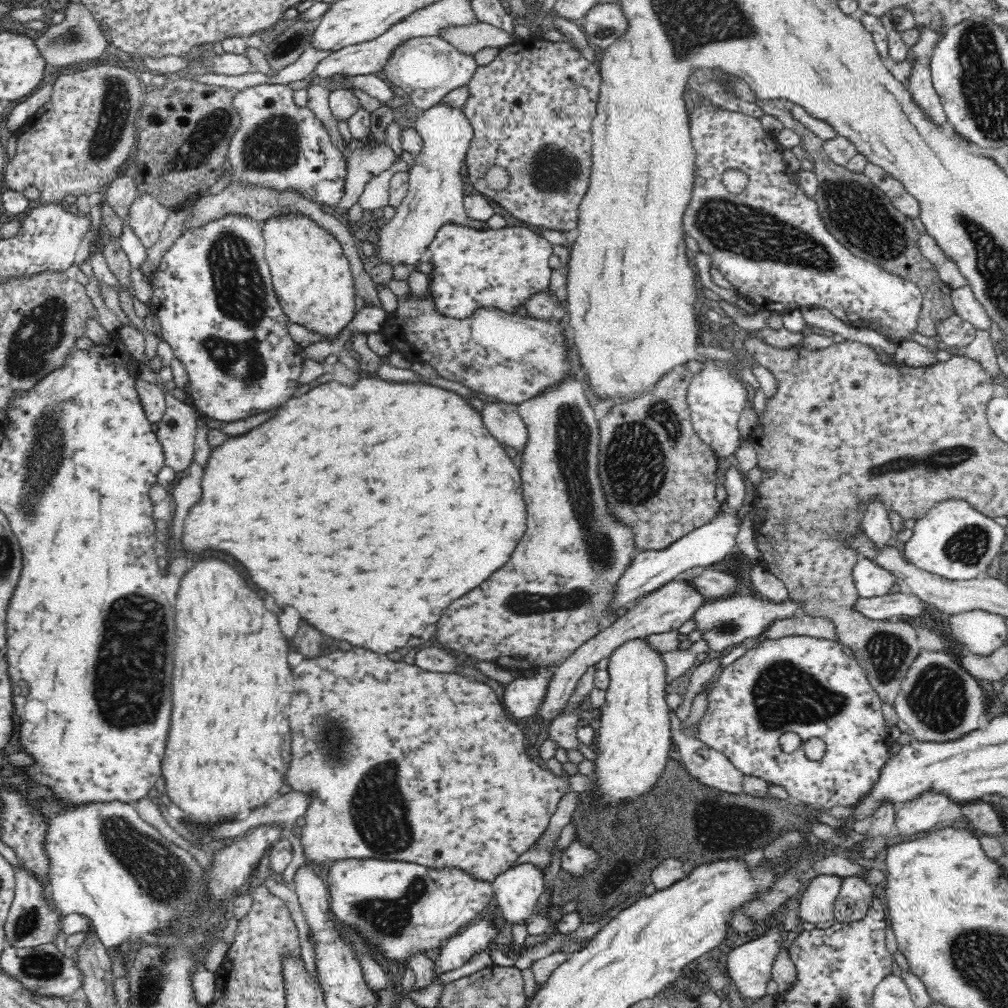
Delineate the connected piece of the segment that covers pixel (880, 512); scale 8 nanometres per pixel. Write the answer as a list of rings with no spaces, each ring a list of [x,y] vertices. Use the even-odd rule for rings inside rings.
[[[873,501],[871,505],[866,506],[861,532],[865,538],[869,538],[875,550],[882,550],[888,546],[892,531],[885,506],[882,506],[879,501]]]

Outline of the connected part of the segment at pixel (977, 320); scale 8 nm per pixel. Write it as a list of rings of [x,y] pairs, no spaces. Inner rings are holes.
[[[970,286],[952,289],[951,296],[956,315],[970,322],[977,330],[989,330],[991,319],[985,312],[984,306],[976,299]]]

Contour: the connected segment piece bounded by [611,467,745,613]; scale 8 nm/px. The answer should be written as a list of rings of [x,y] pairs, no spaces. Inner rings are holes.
[[[728,468],[723,484],[727,490],[727,498],[715,515],[702,526],[695,528],[671,542],[666,548],[660,550],[640,550],[634,558],[632,565],[624,571],[619,582],[616,583],[616,596],[612,602],[612,613],[622,606],[629,606],[636,599],[642,598],[645,594],[662,588],[664,584],[672,582],[686,570],[702,566],[720,566],[725,558],[730,556],[732,548],[737,545],[736,538],[740,532],[740,508],[744,504],[745,484],[742,474],[735,468]]]

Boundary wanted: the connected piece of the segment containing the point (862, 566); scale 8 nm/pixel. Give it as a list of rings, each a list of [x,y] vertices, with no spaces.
[[[866,557],[853,568],[853,581],[861,598],[884,596],[893,591],[896,578],[892,572]]]

